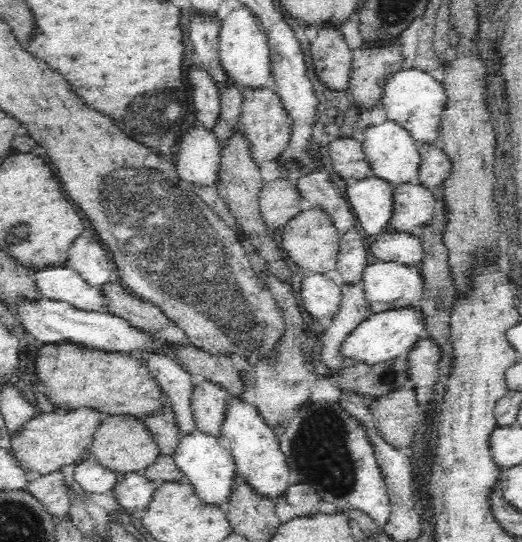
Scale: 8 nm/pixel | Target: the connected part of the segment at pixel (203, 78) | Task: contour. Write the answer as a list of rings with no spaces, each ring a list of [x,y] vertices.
[[[191,66],[189,82],[193,86],[193,106],[196,109],[196,121],[203,129],[215,133],[217,121],[220,120],[220,89],[209,73]]]

